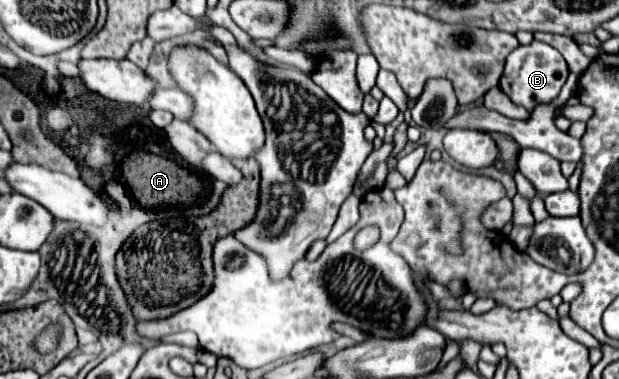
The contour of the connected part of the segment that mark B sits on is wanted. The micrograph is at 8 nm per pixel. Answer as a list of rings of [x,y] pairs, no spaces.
[[[533,41],[529,45],[521,45],[521,47],[517,47],[515,51],[509,53],[503,77],[499,81],[499,89],[515,105],[521,105],[531,113],[537,105],[547,105],[553,99],[557,99],[561,87],[567,81],[567,75],[569,75],[569,69],[567,69],[563,55],[547,43]]]

